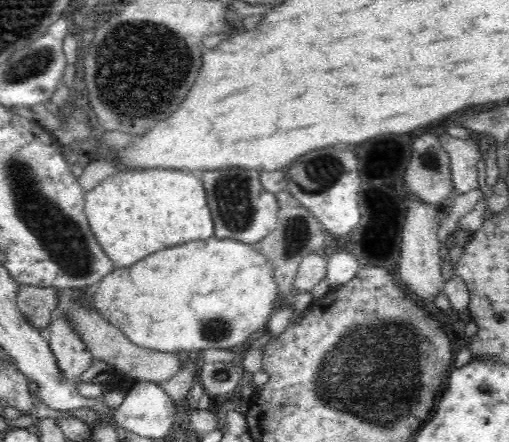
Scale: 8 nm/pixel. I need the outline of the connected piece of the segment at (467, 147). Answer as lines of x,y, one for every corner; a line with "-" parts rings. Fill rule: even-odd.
446,132
438,135
443,148
450,154
452,184
457,195
468,193
478,185
477,162
481,159
477,137
472,134
468,140
454,138

